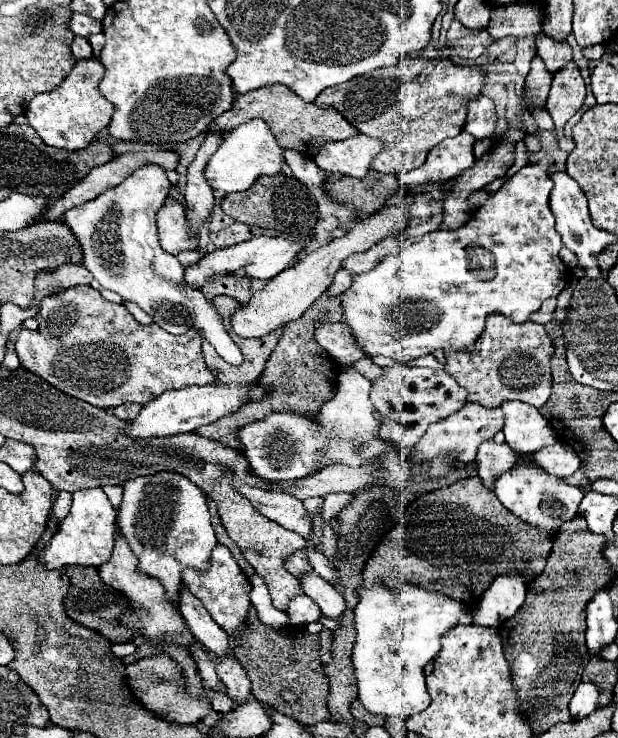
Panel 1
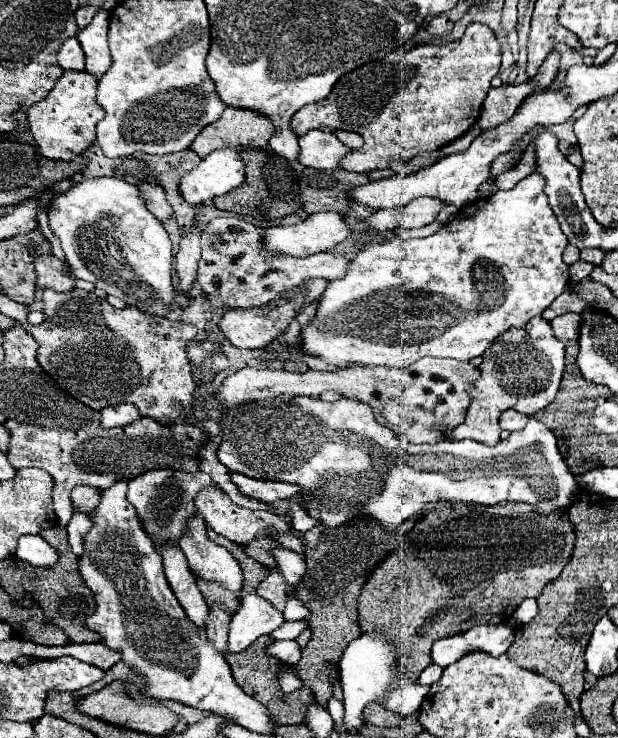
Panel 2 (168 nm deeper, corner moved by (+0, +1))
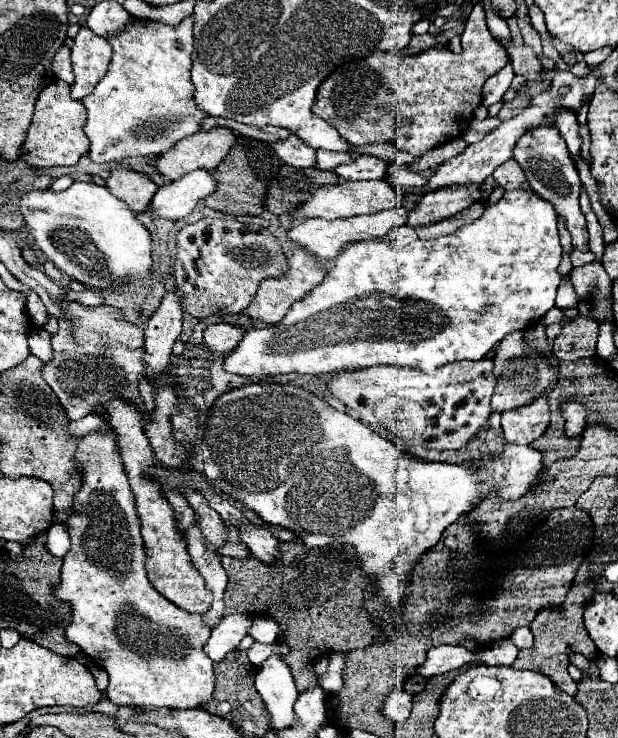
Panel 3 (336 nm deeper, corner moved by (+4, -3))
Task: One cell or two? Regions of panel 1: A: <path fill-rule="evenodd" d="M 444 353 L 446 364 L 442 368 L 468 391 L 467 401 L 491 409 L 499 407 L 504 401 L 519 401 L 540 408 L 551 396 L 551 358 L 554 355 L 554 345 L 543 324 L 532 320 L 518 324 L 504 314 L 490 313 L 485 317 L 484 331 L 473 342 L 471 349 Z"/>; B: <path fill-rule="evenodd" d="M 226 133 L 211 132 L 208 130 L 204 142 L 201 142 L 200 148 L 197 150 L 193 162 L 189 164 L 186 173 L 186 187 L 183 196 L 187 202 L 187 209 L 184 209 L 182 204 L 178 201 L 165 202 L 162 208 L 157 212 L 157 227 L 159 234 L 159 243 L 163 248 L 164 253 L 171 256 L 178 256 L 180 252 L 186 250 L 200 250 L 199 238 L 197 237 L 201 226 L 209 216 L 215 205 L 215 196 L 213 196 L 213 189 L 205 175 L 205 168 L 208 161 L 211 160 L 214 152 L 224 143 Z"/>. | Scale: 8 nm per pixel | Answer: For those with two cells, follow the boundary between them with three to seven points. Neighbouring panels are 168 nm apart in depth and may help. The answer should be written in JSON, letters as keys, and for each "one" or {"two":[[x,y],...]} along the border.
{"A":"one","B":{"two":[[185,209],[190,229],[197,235]]}}

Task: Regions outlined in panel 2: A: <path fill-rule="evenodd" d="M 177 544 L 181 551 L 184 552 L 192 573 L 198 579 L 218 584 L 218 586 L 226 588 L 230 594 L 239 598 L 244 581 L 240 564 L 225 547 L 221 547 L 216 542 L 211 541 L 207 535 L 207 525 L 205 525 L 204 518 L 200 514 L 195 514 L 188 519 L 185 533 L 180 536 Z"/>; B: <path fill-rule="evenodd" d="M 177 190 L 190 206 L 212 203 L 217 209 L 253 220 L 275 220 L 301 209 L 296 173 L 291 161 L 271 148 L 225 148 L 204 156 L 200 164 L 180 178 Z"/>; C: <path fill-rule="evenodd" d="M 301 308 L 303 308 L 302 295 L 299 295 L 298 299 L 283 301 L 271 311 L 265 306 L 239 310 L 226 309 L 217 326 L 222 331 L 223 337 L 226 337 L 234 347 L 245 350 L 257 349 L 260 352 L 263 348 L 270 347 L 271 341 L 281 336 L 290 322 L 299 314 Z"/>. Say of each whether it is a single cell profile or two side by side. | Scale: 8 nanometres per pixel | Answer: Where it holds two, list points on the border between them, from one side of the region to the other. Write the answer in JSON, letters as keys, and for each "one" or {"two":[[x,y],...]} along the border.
{"A":"one","B":{"two":[[240,149],[243,180],[211,202]]},"C":"one"}

